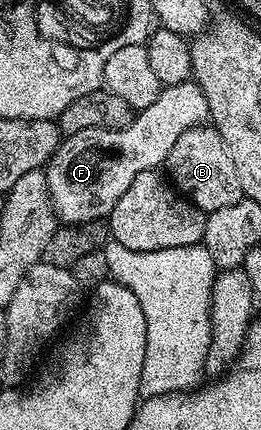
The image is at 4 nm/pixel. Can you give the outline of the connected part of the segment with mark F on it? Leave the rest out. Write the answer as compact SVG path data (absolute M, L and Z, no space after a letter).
M189 80L164 86L158 100L150 104L150 108L139 111L133 117L132 125L126 128L111 130L110 128L82 128L82 132L67 135L61 141L59 148L52 153L44 175L48 181L48 191L52 206L56 210L56 217L61 223L89 222L90 220L104 220L109 217L123 193L130 188L134 178L140 172L146 172L150 167L160 168L168 161L170 148L174 148L178 136L186 132L191 126L199 126L208 118L208 101L200 91L195 81Z

